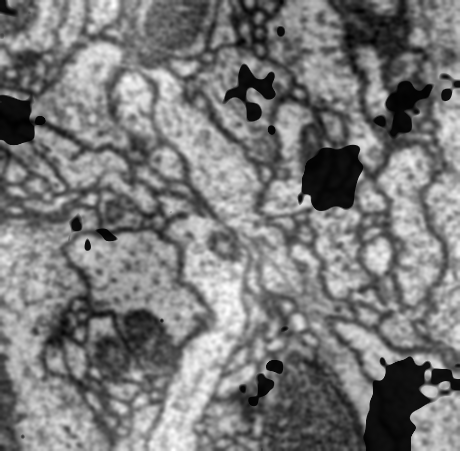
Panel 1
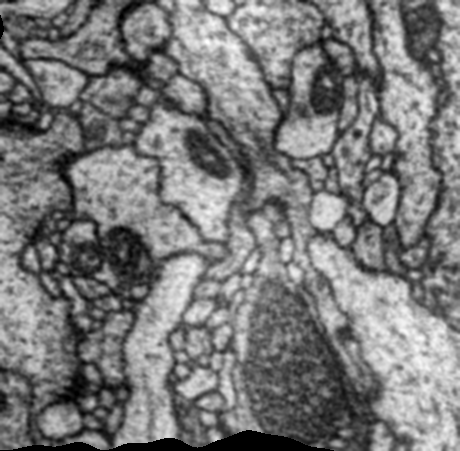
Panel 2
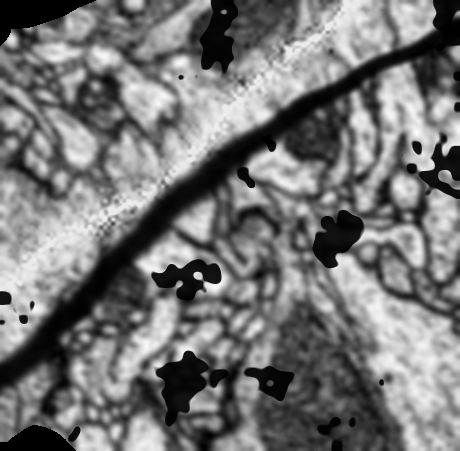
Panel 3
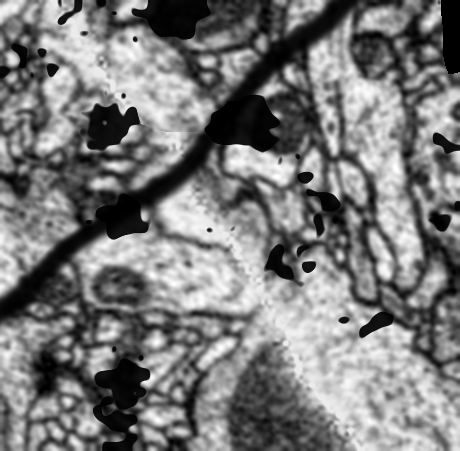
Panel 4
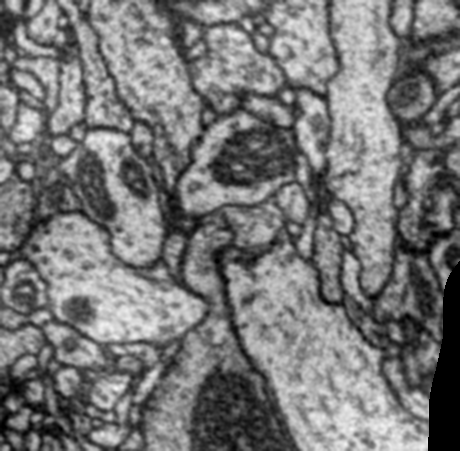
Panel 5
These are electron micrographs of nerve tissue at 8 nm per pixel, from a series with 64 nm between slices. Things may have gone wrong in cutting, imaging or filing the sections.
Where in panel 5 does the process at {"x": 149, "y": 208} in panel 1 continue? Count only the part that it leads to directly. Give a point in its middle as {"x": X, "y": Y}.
{"x": 71, "y": 102}

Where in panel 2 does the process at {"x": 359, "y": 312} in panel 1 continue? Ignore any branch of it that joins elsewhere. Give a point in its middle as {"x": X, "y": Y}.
{"x": 344, "y": 231}

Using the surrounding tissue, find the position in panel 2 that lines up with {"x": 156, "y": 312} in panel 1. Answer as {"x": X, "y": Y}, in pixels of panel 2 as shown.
{"x": 136, "y": 226}

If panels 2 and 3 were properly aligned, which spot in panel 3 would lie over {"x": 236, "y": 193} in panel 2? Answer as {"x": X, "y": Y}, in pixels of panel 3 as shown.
{"x": 219, "y": 214}

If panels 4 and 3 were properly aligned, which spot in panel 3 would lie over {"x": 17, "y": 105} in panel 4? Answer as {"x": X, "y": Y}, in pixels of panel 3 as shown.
{"x": 61, "y": 111}

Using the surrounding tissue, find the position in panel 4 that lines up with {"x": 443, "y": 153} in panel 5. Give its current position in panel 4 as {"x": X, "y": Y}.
{"x": 447, "y": 103}

